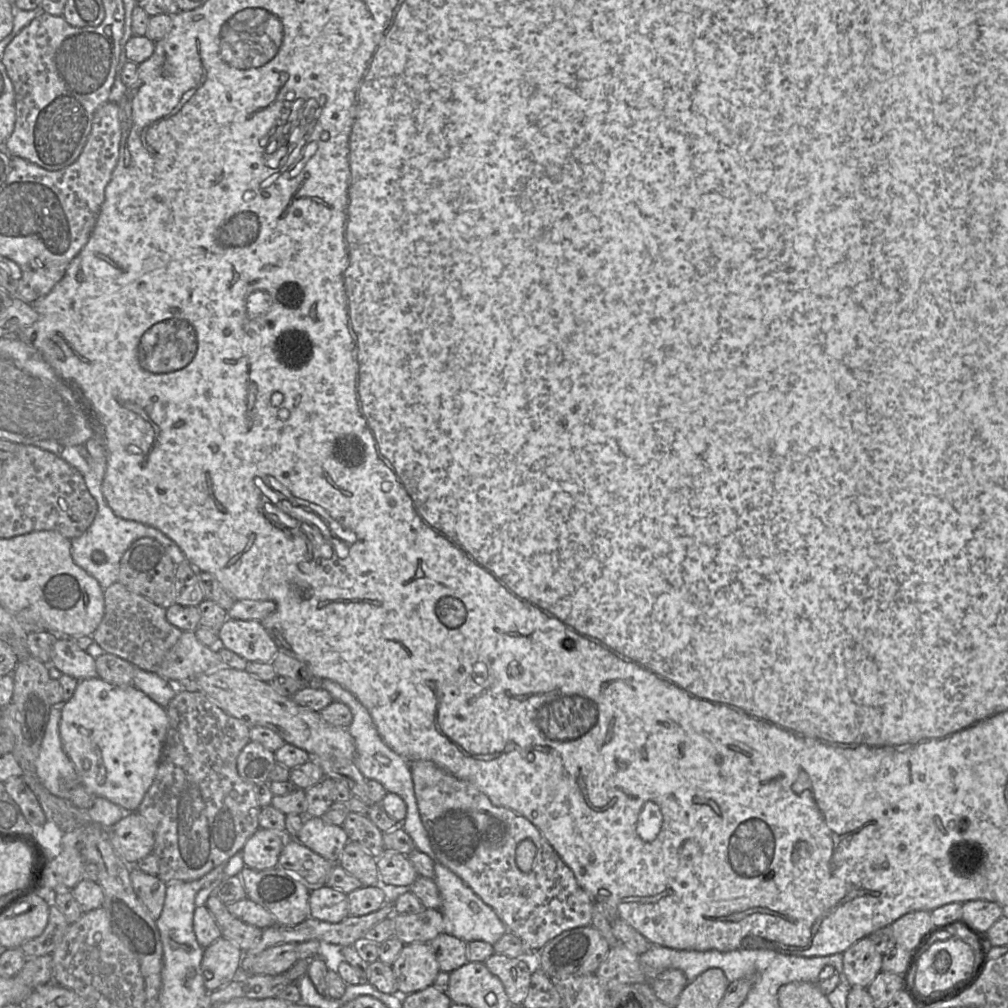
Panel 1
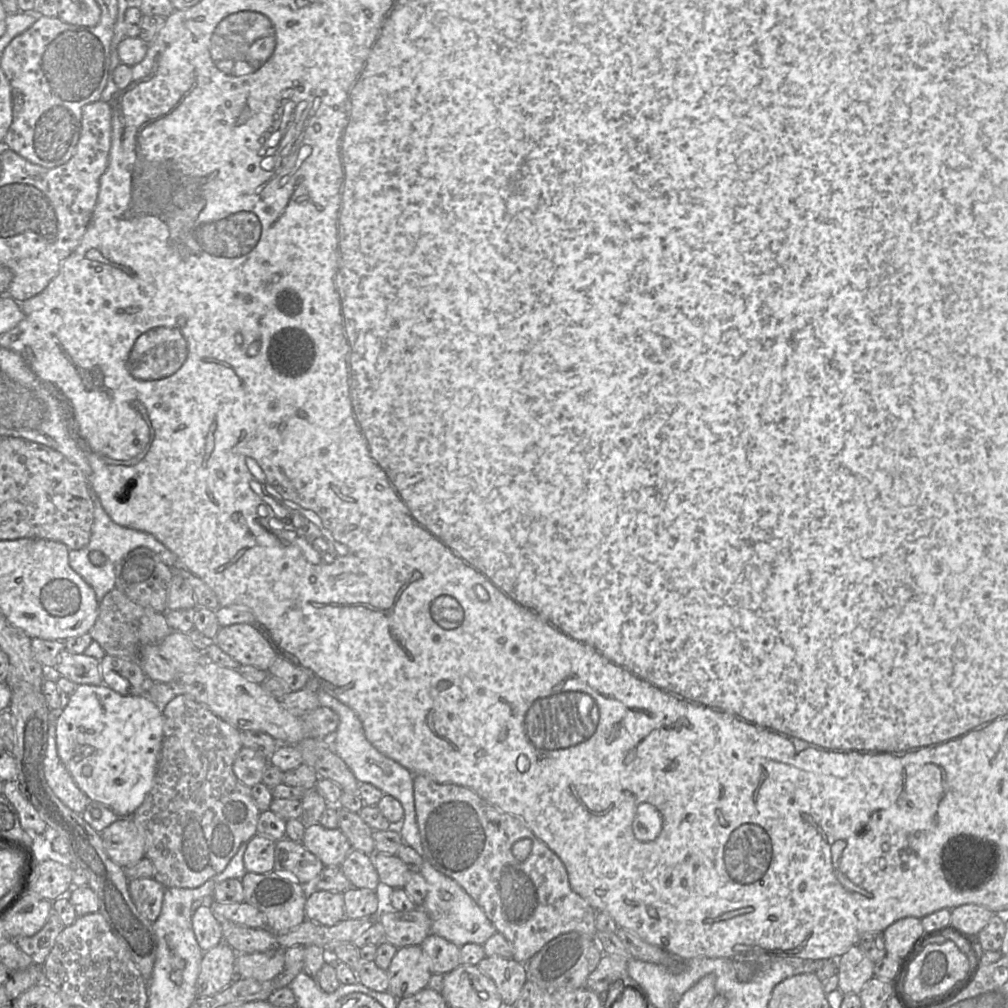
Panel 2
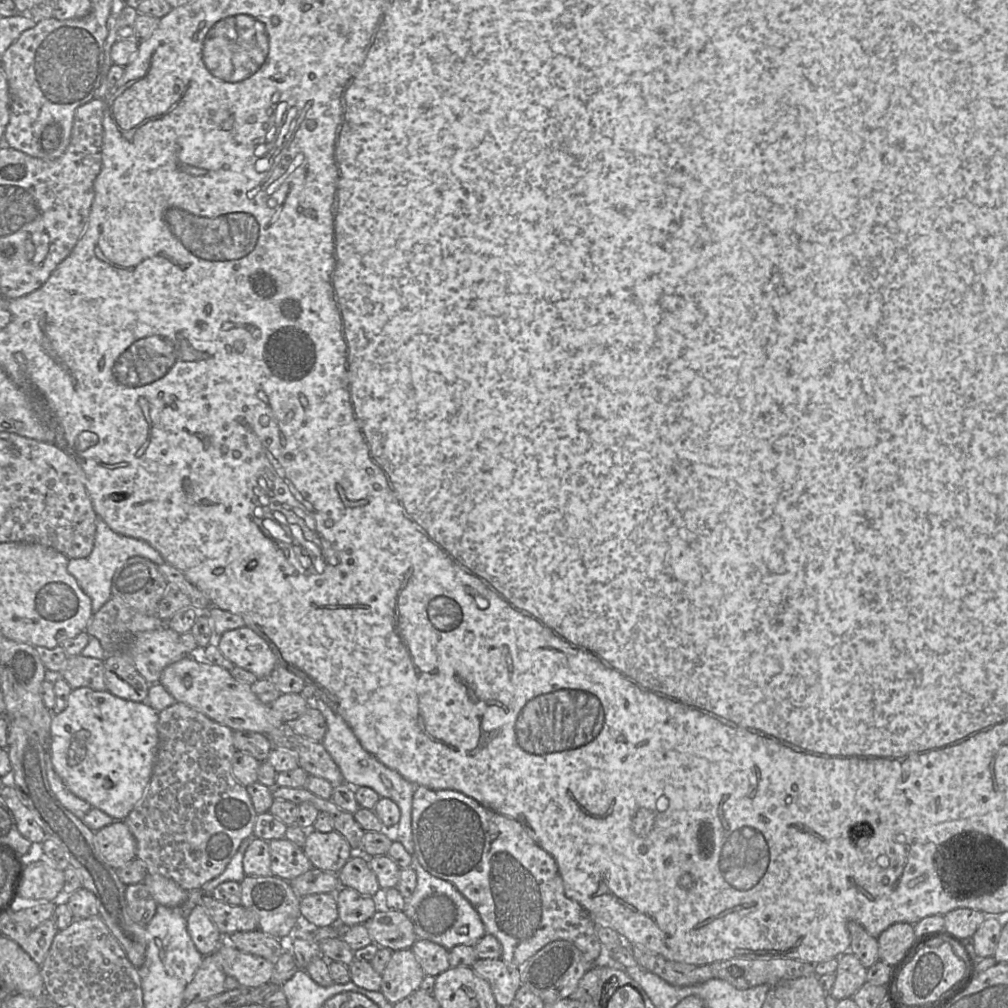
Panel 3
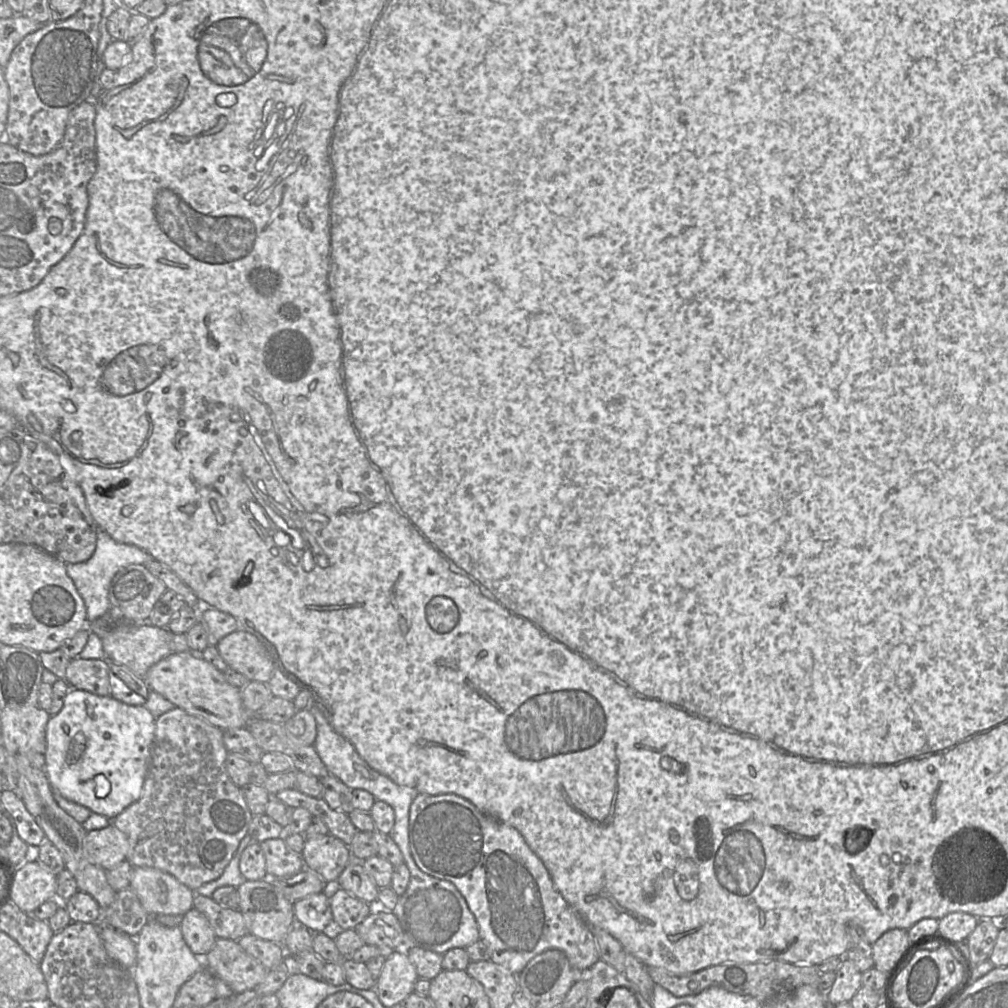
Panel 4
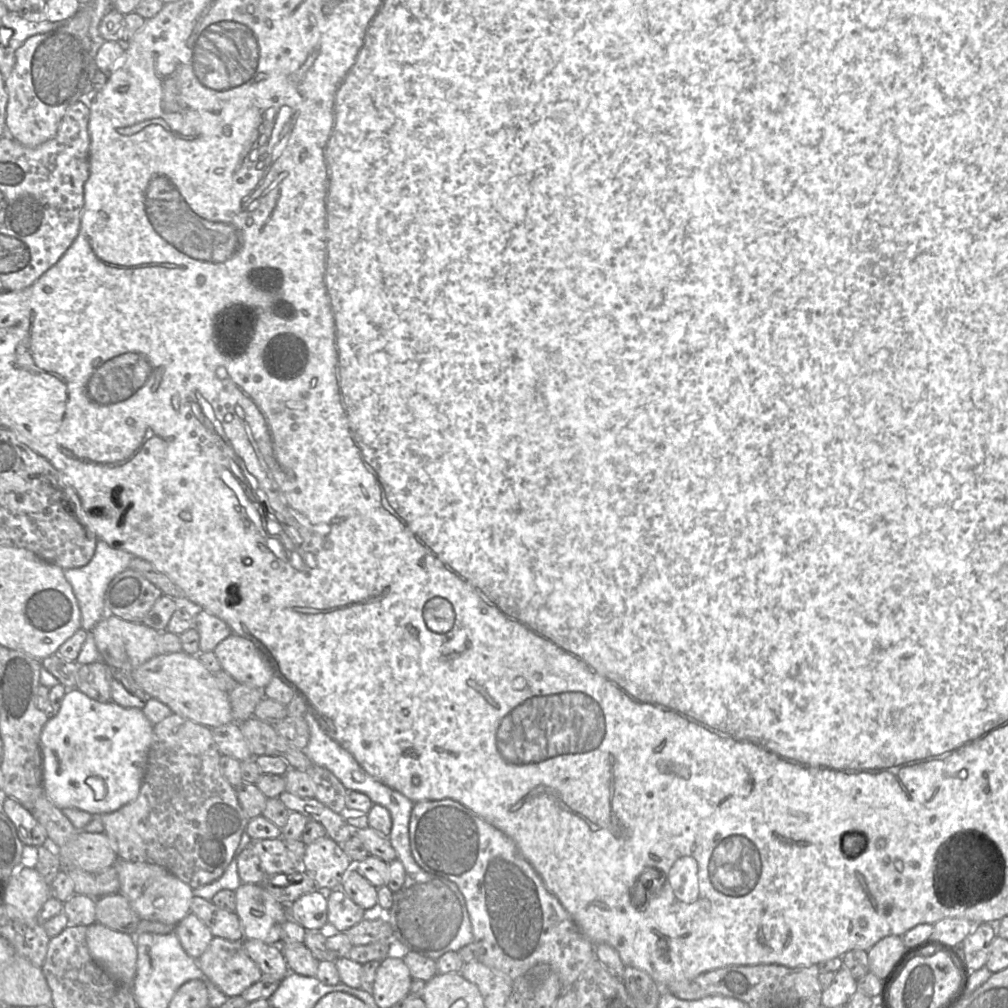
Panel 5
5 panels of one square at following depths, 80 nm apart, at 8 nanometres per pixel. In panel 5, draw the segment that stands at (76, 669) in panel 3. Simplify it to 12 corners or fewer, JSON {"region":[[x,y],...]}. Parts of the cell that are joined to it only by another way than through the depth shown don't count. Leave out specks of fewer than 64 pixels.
{"region":[[103,661],[79,667],[77,687],[111,701],[112,668]]}

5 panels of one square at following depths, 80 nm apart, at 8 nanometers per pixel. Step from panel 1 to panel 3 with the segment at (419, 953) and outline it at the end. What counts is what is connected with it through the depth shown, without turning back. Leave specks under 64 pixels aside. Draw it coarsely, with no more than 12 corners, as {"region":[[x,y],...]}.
{"region":[[411,949],[395,951],[380,992],[394,1005],[425,976]]}

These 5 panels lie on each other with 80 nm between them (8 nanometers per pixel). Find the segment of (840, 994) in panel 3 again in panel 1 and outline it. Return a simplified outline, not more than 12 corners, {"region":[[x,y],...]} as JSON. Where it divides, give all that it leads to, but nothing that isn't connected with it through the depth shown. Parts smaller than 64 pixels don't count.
{"region":[[873,942],[843,953],[843,980],[867,988],[882,971]]}

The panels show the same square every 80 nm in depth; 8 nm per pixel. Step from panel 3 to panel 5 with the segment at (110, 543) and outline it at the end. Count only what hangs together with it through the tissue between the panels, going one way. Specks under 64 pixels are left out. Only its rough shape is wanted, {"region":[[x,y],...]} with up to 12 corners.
{"region":[[99,540],[88,564],[64,571],[91,631],[105,592],[135,556]]}

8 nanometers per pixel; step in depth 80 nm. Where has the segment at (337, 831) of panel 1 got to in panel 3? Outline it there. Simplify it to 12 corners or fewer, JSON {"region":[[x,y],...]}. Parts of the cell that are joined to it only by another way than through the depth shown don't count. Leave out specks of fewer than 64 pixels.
{"region":[[307,831],[314,868],[338,874],[355,854],[337,831]]}

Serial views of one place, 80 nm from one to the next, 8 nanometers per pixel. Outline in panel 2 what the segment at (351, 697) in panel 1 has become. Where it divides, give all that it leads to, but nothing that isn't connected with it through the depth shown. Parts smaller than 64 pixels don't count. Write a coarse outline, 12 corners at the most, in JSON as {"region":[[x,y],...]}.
{"region":[[324,689],[320,706],[340,719],[330,747],[359,783],[403,806],[398,829],[424,856],[415,813],[414,775],[367,740],[352,708]]}

